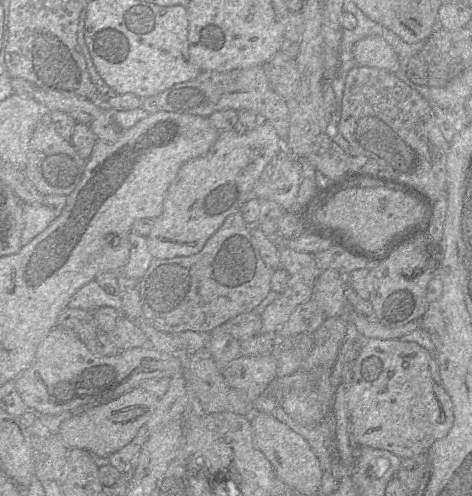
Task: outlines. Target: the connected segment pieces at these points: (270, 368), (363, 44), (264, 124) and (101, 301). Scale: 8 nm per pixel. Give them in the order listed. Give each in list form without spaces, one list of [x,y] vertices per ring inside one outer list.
[[[239,356],[221,369],[226,384],[242,392],[254,404],[258,397],[266,392],[269,385],[277,378],[277,361],[271,356]]]
[[[366,36],[353,46],[356,66],[376,67],[395,73],[399,60],[391,45],[382,37]]]
[[[260,120],[256,128],[244,134],[219,131],[208,153],[186,162],[168,187],[162,213],[146,238],[152,257],[172,259],[198,253],[225,218],[252,196],[262,170],[282,149],[283,140],[268,121]]]
[[[95,280],[78,289],[67,304],[69,308],[80,308],[88,311],[94,311],[101,306],[109,306],[120,312],[121,295],[107,293]]]

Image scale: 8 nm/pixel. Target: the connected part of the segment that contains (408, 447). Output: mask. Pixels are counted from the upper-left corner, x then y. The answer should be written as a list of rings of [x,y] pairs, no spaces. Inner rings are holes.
[[[399,339],[364,340],[353,366],[347,397],[350,432],[359,446],[387,450],[404,460],[427,454],[436,441],[448,434],[454,422],[453,403],[442,384],[432,379],[429,362],[430,352],[417,343]]]

